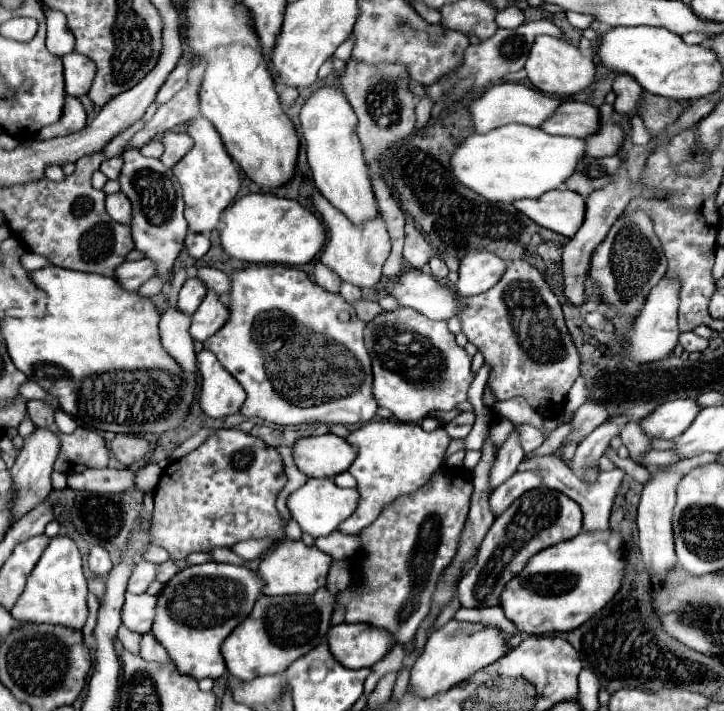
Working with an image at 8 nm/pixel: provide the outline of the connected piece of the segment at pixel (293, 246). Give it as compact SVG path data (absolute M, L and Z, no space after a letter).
M251 193L245 195L241 199L237 199L235 203L231 203L225 213L223 213L223 229L221 229L221 245L223 249L241 261L247 263L263 263L263 265L305 265L311 263L313 257L321 251L323 243L325 243L325 227L323 223L315 217L313 211L305 209L303 205L299 205L297 201L285 199L285 197L277 197L271 193Z

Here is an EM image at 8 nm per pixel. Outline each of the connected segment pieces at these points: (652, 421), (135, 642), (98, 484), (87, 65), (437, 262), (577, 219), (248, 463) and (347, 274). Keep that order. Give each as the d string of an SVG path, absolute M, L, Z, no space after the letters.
M693 399L665 401L651 415L643 417L639 427L651 439L675 439L693 423L699 409Z
M119 627L117 639L123 643L123 647L125 647L129 653L133 653L133 655L139 655L139 639L141 639L141 635L137 635L137 633L131 633L127 627Z
M135 463L127 469L87 469L83 473L67 475L67 487L75 491L93 491L93 493L121 493L131 491L135 471L145 467L143 463Z
M69 53L63 57L65 69L65 91L71 97L83 97L89 93L95 79L95 63L79 53Z
M431 259L431 261L429 261L429 269L431 269L431 275L437 277L437 279L445 279L447 273L449 273L447 265L445 265L441 259Z
M567 189L547 191L539 199L519 199L513 205L537 225L565 237L575 235L585 215L585 199Z
M213 429L195 451L169 463L163 471L155 493L155 521L151 527L153 545L163 547L171 559L183 559L193 551L233 547L235 543L247 539L279 541L285 537L285 521L275 507L275 499L285 483L287 477L283 471L283 459L275 447L265 445L259 437L243 433L241 429Z
M315 191L313 199L317 211L321 213L323 223L327 225L327 243L321 251L321 263L327 265L331 271L335 271L345 283L351 283L359 289L375 287L377 281L381 279L381 269L391 251L391 243L383 219L377 217L365 225L353 225L341 211L337 211L327 199L323 199L321 193Z

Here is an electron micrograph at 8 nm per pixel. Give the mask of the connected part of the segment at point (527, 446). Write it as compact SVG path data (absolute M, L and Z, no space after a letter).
M521 425L519 433L521 433L521 445L523 445L525 453L537 449L545 441L543 433L537 427L533 427L533 425Z

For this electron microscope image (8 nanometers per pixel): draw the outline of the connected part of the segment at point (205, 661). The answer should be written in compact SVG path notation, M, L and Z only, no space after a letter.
M209 561L185 567L157 595L151 633L165 647L179 673L191 675L197 681L205 677L219 679L225 673L221 643L251 613L261 587L259 575L243 565Z

